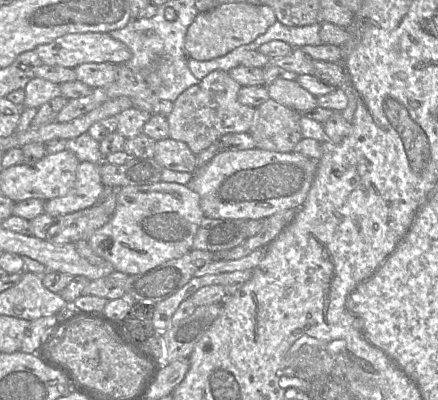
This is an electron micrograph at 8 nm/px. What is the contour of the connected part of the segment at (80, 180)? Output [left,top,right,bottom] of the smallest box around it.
[44,162,105,218]

